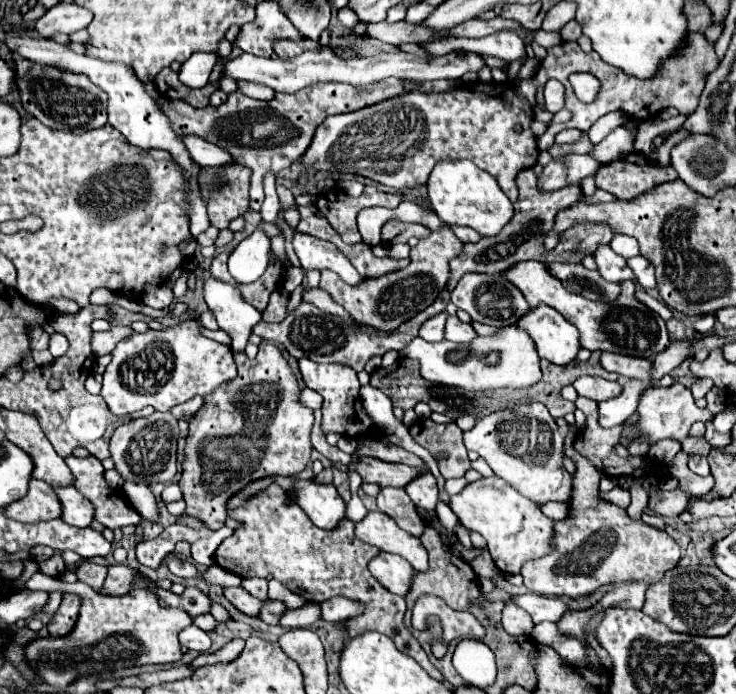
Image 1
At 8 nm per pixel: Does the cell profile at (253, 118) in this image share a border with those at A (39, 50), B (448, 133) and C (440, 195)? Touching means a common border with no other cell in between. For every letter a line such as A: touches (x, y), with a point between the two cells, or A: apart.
A: touches (167, 118)
B: touches (346, 112)
C: apart

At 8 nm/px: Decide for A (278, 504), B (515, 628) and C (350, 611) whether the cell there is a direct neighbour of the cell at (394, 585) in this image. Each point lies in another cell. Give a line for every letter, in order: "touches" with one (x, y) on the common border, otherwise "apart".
A: touches (379, 581)
B: apart
C: apart

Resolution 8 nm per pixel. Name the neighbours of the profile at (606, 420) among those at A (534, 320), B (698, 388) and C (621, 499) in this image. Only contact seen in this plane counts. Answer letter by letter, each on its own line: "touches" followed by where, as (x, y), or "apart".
A: apart
B: apart
C: apart

